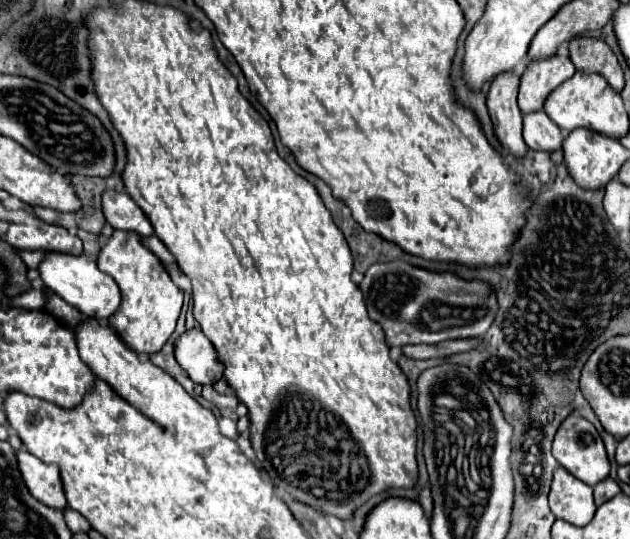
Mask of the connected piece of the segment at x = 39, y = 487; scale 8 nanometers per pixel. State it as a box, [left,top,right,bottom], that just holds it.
[17,449,67,511]

